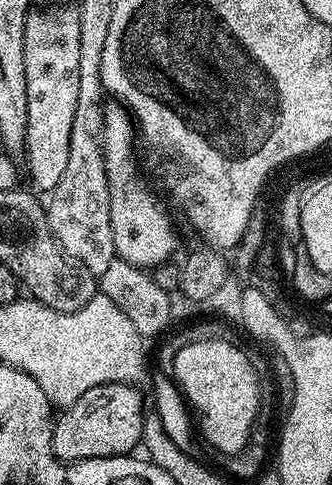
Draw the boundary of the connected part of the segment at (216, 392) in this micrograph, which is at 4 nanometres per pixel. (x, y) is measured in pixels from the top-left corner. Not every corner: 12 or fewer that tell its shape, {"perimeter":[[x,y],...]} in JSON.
{"perimeter":[[204,339],[170,367],[221,455],[247,446],[262,379],[235,341]]}

